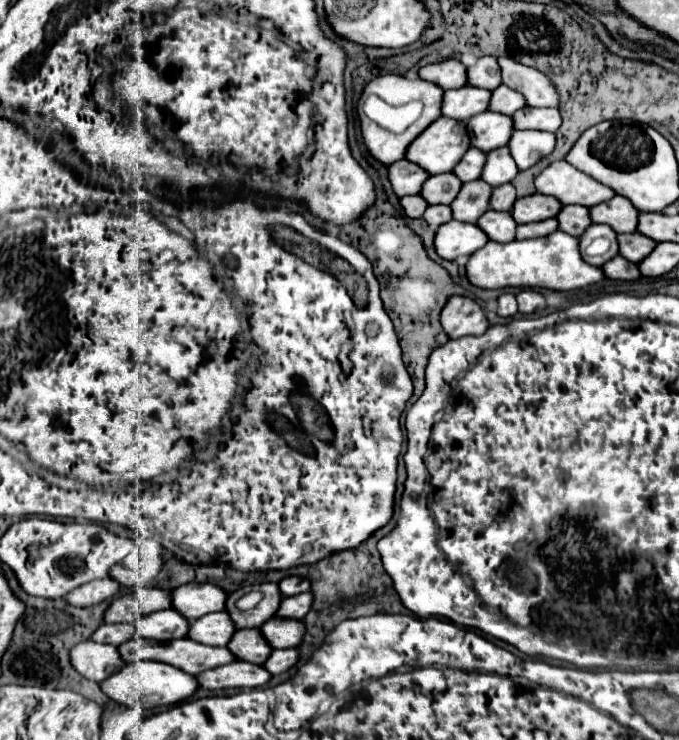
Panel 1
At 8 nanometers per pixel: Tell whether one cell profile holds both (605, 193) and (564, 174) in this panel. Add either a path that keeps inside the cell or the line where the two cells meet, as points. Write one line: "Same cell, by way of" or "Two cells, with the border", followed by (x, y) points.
Same cell, by way of (582, 190)

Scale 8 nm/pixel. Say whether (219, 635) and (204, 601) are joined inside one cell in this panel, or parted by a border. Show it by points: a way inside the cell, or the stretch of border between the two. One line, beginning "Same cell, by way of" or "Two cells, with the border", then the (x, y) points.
Two cells, with the border (190, 621), (197, 621), (199, 618), (205, 617), (207, 614), (212, 614), (213, 612), (222, 612), (223, 610), (225, 610)

